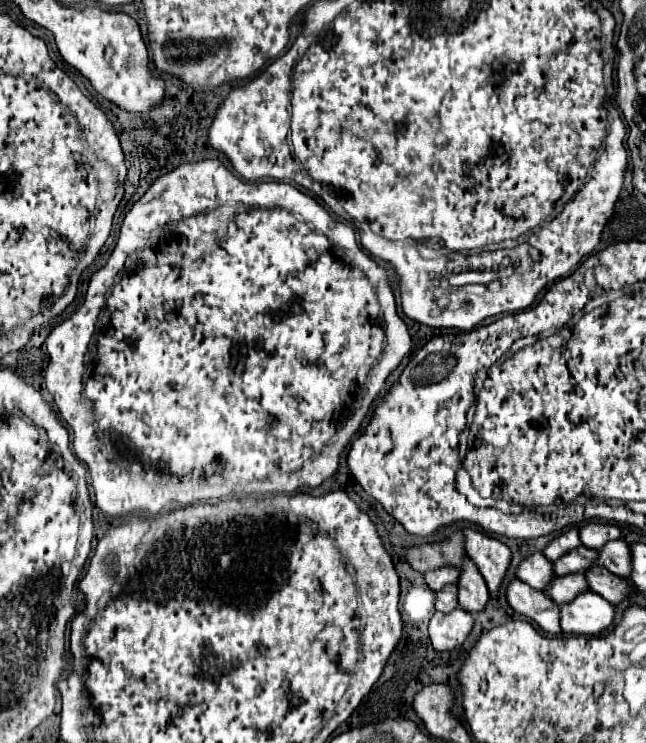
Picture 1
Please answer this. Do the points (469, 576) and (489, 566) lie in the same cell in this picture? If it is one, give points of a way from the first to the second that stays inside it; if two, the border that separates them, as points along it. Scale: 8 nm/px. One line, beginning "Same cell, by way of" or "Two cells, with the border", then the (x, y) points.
Two cells, with the border (467, 558), (471, 558), (473, 564), (476, 564), (476, 567), (480, 570), (481, 576), (484, 577), (484, 581), (486, 581), (486, 585), (491, 598)

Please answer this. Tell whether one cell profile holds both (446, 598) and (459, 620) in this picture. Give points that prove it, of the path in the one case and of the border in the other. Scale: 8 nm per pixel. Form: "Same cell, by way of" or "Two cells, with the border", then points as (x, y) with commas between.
Two cells, with the border (437, 610), (440, 611), (440, 613), (448, 614), (453, 613), (456, 609), (459, 608)

